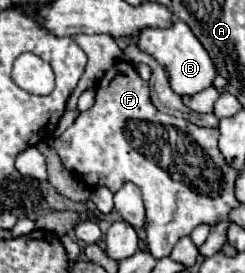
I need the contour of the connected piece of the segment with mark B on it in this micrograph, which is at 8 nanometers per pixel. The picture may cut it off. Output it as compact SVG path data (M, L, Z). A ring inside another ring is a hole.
M174 20L170 28L144 28L140 32L138 38L138 46L142 50L146 50L152 58L156 58L164 70L168 72L168 80L170 86L176 94L186 96L186 94L196 94L208 86L212 86L212 80L216 76L212 58L208 56L208 52L202 48L202 44L198 42L198 38L192 34L192 30L186 26L186 22L182 20Z

